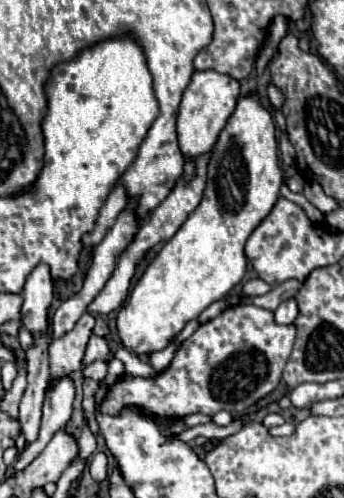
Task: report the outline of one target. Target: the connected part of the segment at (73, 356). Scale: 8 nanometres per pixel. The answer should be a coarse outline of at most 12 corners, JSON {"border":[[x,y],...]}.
{"border":[[95,317],[51,341],[51,381],[81,369]]}

